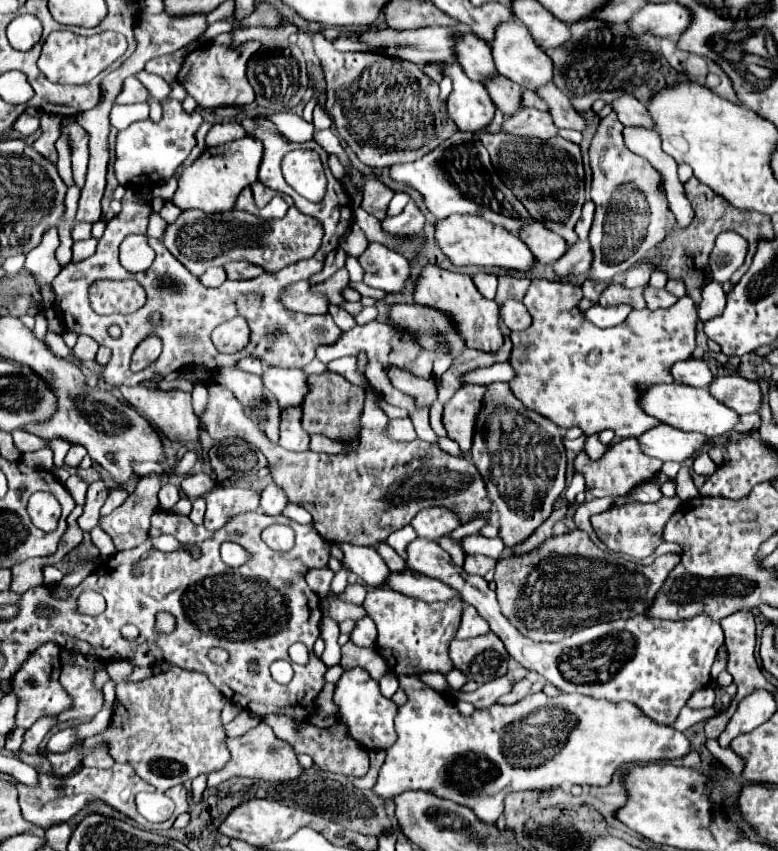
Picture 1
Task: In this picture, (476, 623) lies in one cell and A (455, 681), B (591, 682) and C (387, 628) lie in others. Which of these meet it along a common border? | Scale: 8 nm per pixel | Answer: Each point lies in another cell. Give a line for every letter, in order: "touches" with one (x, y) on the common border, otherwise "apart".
A: apart
B: touches (480, 615)
C: touches (459, 620)

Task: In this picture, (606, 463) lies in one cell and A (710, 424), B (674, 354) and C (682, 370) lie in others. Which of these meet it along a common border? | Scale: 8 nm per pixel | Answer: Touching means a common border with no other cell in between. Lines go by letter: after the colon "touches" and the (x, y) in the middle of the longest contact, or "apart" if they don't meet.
A: apart
B: touches (627, 437)
C: apart

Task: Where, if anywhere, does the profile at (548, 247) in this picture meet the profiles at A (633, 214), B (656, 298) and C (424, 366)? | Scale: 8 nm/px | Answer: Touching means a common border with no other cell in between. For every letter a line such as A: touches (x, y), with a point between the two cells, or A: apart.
A: apart
B: apart
C: apart

